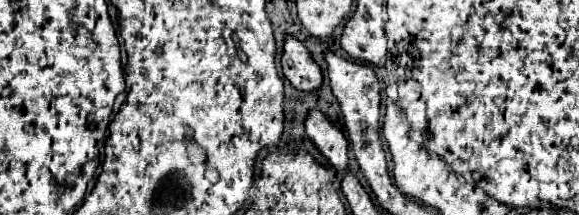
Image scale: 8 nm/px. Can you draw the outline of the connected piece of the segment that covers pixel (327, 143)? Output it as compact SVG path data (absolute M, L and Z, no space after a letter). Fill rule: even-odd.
M311 111L305 121L307 137L315 143L315 147L321 151L321 155L327 157L327 161L337 169L347 169L347 139L343 137L341 129L335 127L321 111Z

